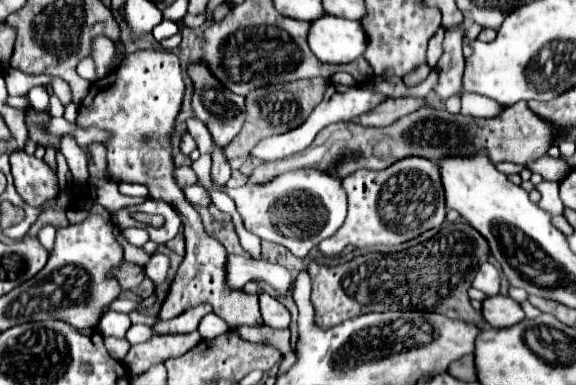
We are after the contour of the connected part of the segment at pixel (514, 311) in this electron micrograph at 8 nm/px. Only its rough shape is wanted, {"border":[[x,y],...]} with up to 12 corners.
{"border":[[510,296],[482,302],[492,328],[510,328],[524,320],[522,306]]}

